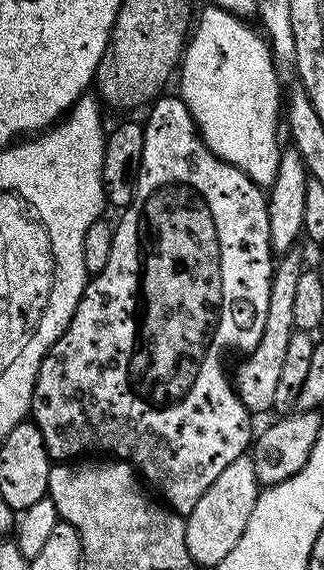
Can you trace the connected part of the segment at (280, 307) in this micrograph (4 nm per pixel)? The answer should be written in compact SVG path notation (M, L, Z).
M291 249L277 260L274 277L270 281L270 300L268 301L268 317L264 317L264 333L260 333L260 341L256 341L256 349L245 352L242 364L232 374L234 392L240 397L251 416L258 417L265 411L274 411L276 401L276 385L280 382L280 368L284 365L284 352L288 349L288 341L296 330L292 308L296 294L296 281L300 281L300 273L304 263Z

